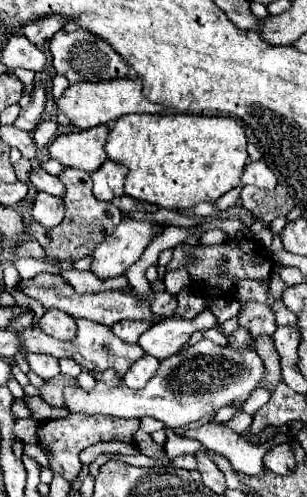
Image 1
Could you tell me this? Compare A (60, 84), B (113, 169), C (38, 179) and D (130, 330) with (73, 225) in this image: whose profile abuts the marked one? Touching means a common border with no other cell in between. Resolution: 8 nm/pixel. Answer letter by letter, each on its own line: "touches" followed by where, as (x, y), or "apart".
A: apart
B: touches (93, 192)
C: touches (62, 186)
D: apart

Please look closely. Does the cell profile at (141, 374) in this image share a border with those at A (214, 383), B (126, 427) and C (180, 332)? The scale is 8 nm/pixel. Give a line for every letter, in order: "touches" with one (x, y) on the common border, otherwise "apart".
A: touches (147, 380)
B: apart
C: touches (152, 355)

